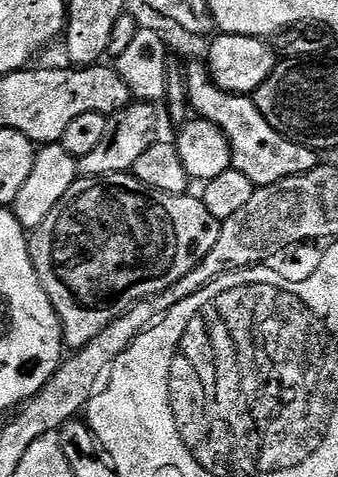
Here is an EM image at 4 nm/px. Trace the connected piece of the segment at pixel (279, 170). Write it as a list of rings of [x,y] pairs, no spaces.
[[[205,62],[194,63],[184,71],[184,82],[191,108],[201,118],[214,123],[225,135],[229,135],[232,144],[230,161],[233,170],[244,173],[244,177],[248,177],[255,188],[276,185],[276,181],[284,181],[288,177],[308,173],[313,167],[319,166],[319,152],[305,142],[289,143],[285,139],[287,136],[260,113],[251,96],[230,95],[226,91],[221,91],[212,82]]]

